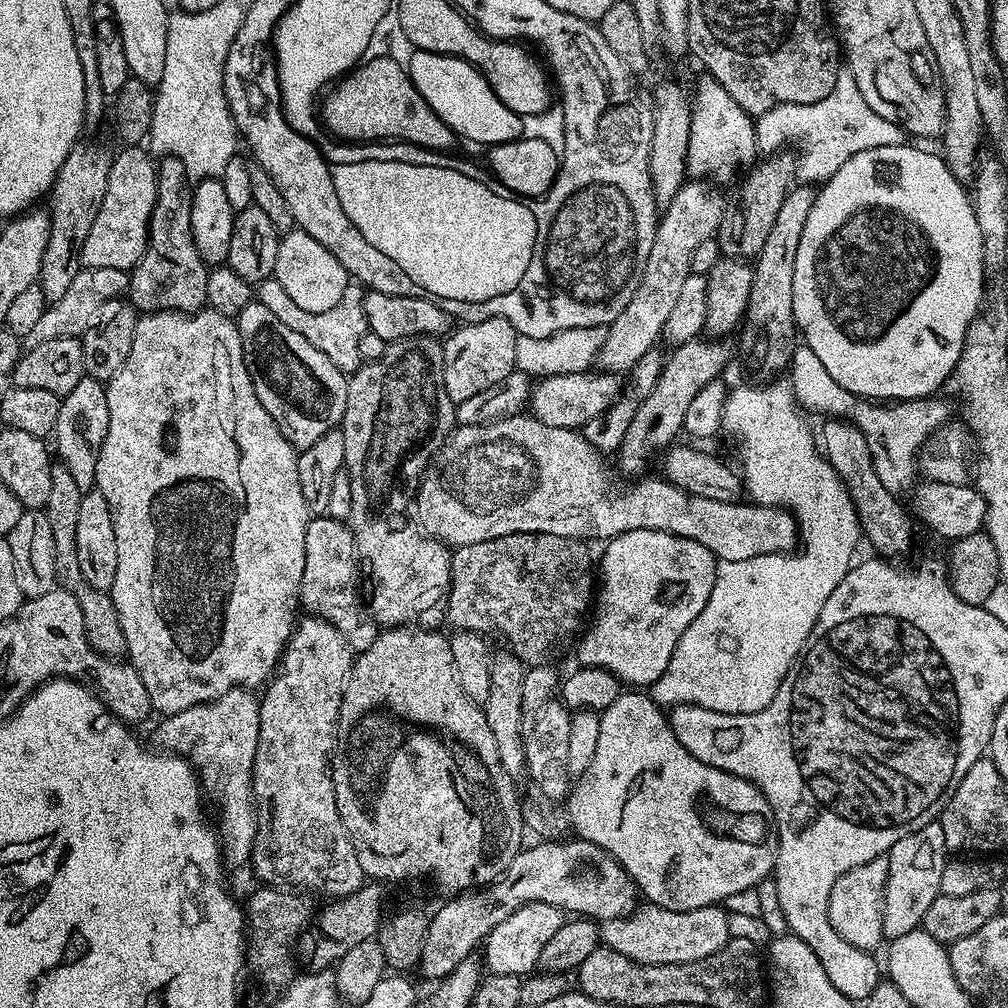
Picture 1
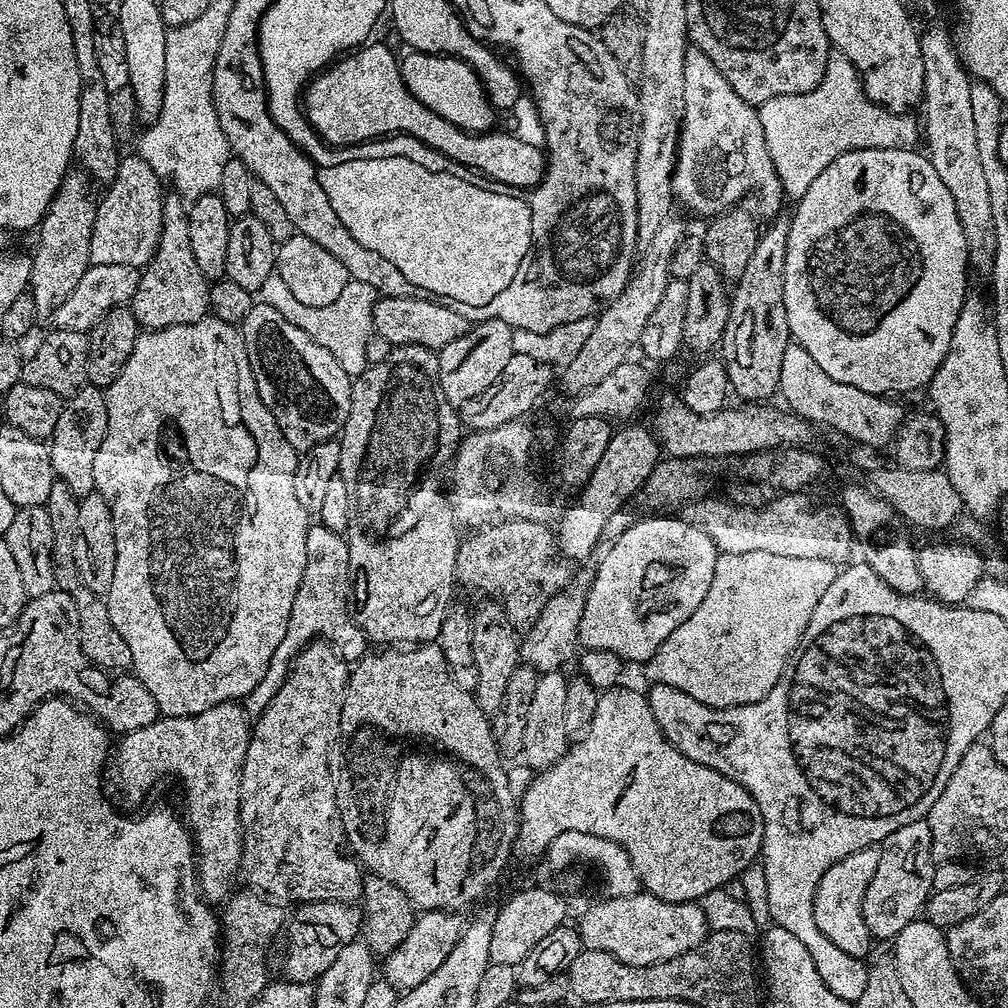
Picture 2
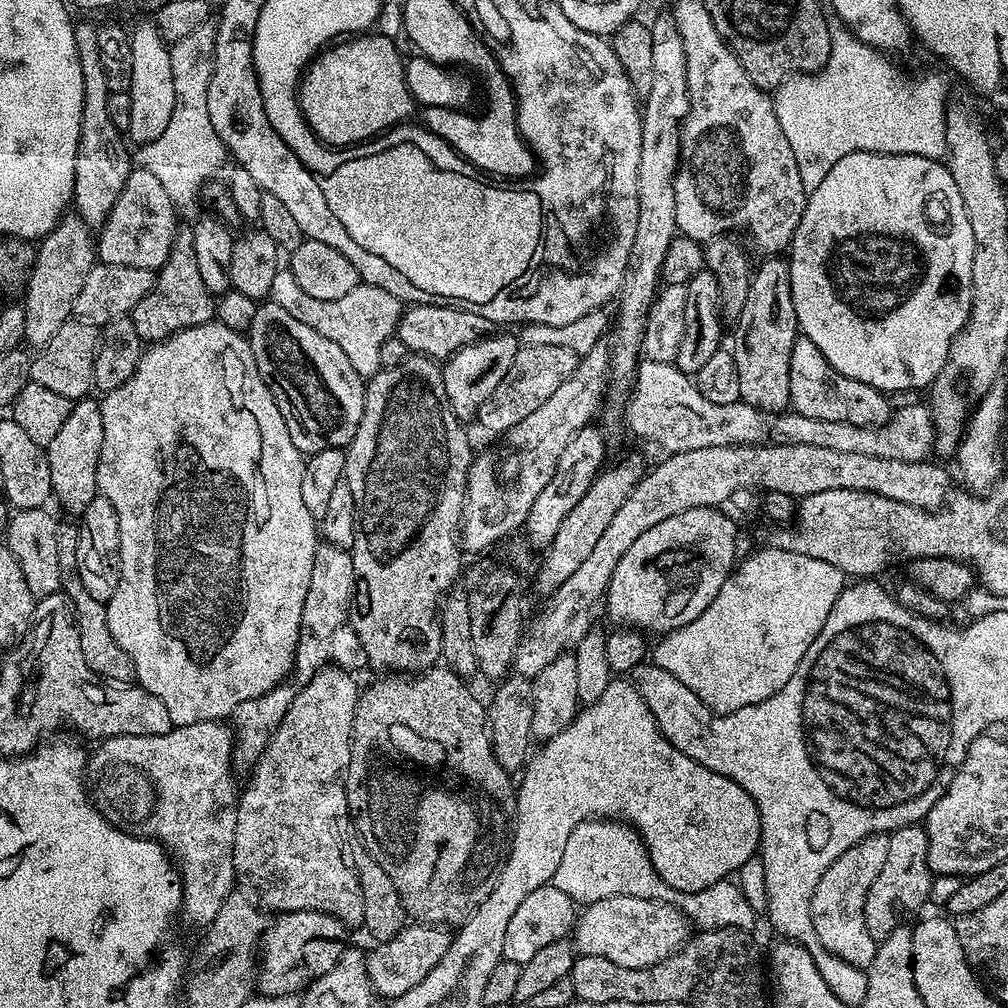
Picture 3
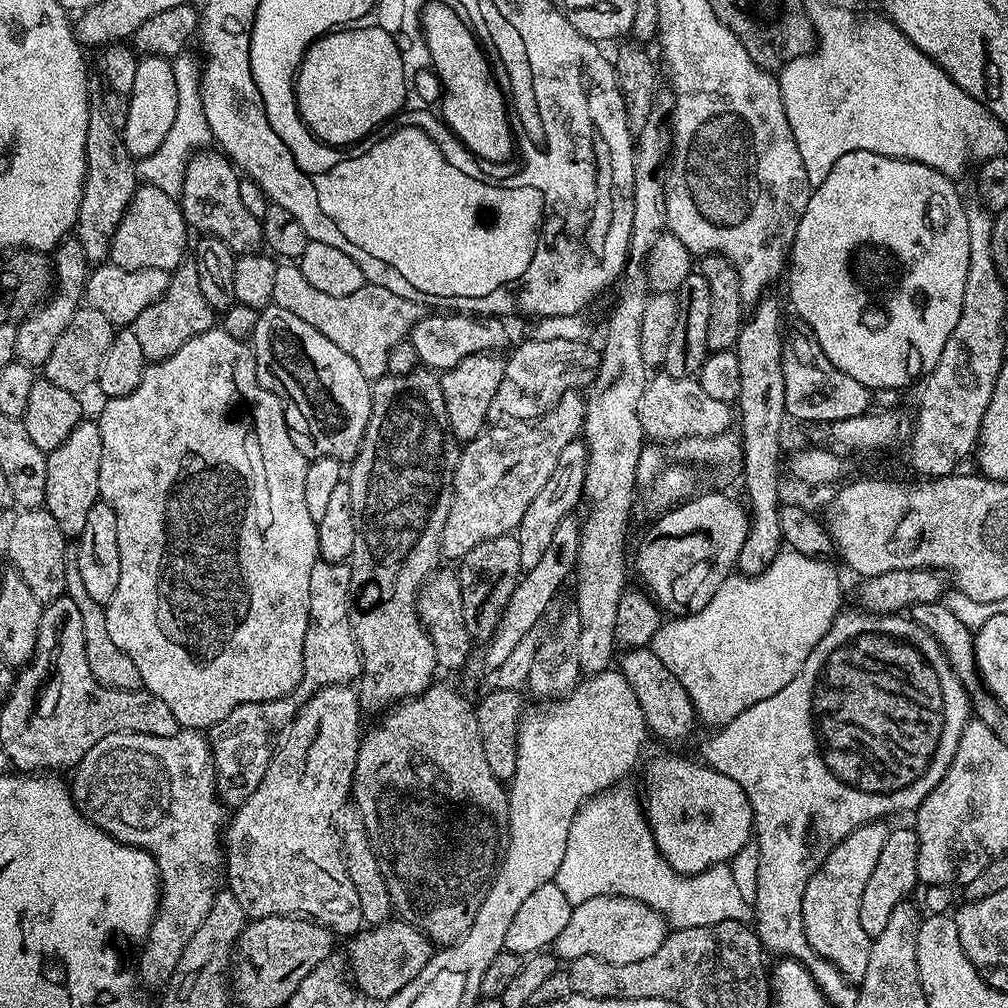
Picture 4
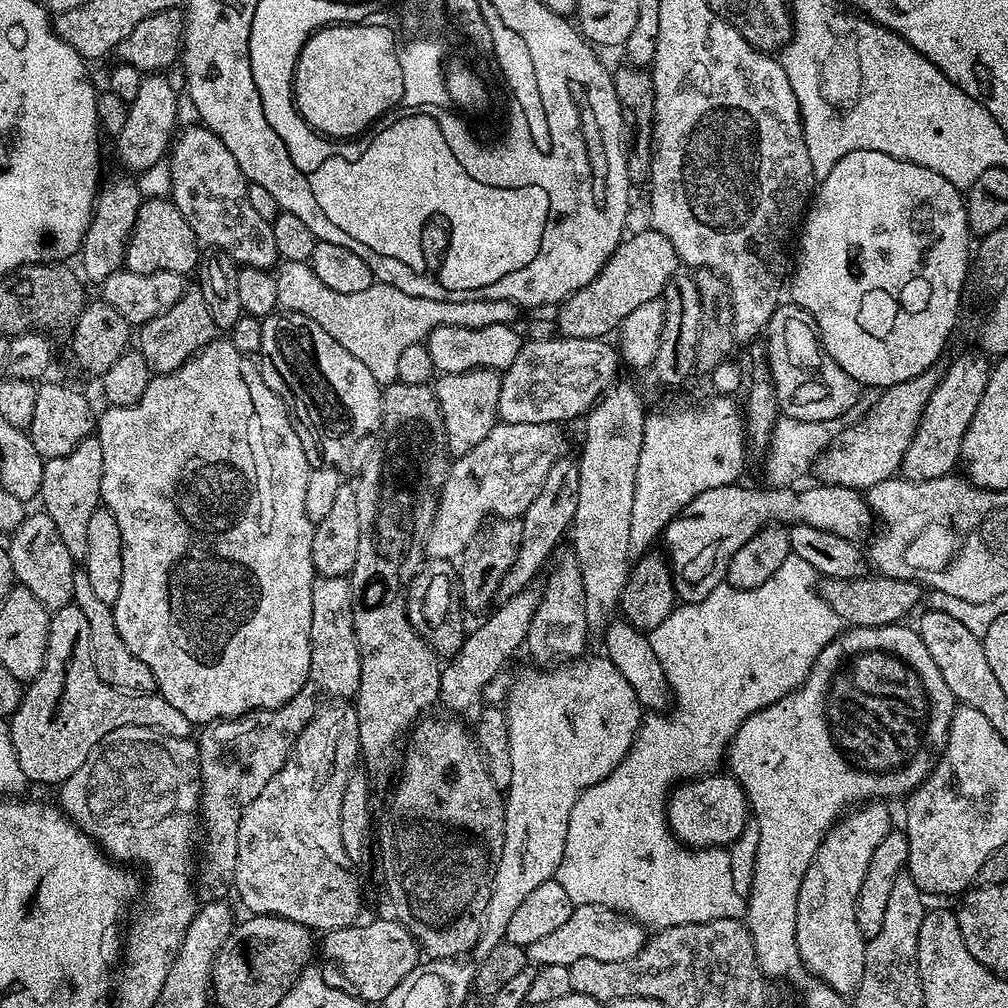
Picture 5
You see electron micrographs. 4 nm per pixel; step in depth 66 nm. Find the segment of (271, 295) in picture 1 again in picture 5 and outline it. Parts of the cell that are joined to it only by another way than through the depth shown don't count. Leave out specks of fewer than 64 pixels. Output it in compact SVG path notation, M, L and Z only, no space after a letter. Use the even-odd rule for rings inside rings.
M283 261L275 269L274 275L278 282L278 305L285 312L297 312L322 326L338 346L350 350L370 374L382 386L397 383L396 371L398 370L398 358L402 350L411 343L427 341L428 336L438 326L470 326L481 328L482 326L498 326L499 324L512 324L515 321L517 305L511 300L467 300L466 302L442 302L434 298L418 298L414 294L406 294L389 284L373 282L366 290L358 290L358 294L338 294L338 290L330 290L318 274L314 274L311 263Z

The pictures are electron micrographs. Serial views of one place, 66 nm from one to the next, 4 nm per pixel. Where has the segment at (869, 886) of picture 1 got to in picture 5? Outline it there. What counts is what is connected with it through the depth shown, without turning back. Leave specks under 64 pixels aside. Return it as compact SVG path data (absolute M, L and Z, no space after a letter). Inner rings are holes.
M864 802L853 807L843 818L837 820L831 830L824 835L822 846L818 846L818 854L810 862L806 870L806 878L802 878L802 890L798 890L798 910L796 911L796 937L798 938L798 954L808 968L809 973L817 980L826 982L838 994L851 997L862 982L862 970L866 966L865 938L862 930L858 930L856 907L858 906L858 890L862 890L862 878L866 878L866 866L870 866L870 858L882 838L893 831L892 816L888 813L889 805L884 802Z

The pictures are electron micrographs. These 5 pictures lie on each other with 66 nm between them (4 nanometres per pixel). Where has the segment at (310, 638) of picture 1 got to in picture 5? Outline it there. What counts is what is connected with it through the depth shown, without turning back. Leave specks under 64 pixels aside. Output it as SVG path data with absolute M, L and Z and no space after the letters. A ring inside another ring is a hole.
M348 702L325 703L317 711L316 717L304 727L302 734L298 734L282 770L278 770L278 774L274 774L274 778L270 778L270 782L266 782L266 786L262 786L262 794L258 794L258 798L254 798L254 802L250 802L250 806L246 806L241 821L238 822L238 852L234 892L236 890L237 894L240 895L240 900L249 908L247 910L249 913L257 916L281 916L287 920L298 922L303 928L313 929L320 934L333 932L339 928L348 928L361 919L360 884L356 881L355 874L352 873L355 872L354 866L342 846L342 829L338 826L338 810L342 806L342 793L346 791L348 777L353 771L354 765L352 763L358 760L359 756L360 735L358 734L358 718L356 717L355 707Z

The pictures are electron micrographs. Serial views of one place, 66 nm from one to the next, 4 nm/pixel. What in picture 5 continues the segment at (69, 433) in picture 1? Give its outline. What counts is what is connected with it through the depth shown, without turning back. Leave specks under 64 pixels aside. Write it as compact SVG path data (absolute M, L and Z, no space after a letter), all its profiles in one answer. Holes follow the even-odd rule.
M95 435L87 436L70 454L62 454L62 458L44 461L42 470L42 486L39 503L54 526L66 550L70 550L72 559L83 561L86 554L86 533L90 527L90 517L94 510L101 507L100 491L102 490L102 442Z

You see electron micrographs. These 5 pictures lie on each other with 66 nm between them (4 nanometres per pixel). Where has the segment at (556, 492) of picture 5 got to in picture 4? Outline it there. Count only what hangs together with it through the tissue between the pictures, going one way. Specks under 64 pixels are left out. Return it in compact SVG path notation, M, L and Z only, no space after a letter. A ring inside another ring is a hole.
M580 438L572 440L570 446L566 446L562 450L558 463L554 466L554 474L550 474L546 486L542 486L542 490L538 490L534 502L530 502L526 514L522 514L522 522L516 527L514 533L520 551L521 569L527 570L538 566L538 561L543 558L545 551L549 548L550 541L557 532L558 524L562 522L562 518L573 515L579 504L581 507L587 461L588 445Z

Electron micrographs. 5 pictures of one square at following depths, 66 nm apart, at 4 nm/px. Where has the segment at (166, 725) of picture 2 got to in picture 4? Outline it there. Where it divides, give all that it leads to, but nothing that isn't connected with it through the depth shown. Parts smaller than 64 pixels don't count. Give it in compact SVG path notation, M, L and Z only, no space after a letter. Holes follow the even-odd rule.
M181 730L169 736L110 734L84 755L71 776L72 800L81 814L118 842L146 850L158 866L160 904L148 939L139 949L138 976L145 985L163 989L186 942L206 922L226 876L222 843L226 808L216 790L209 737L200 730Z

